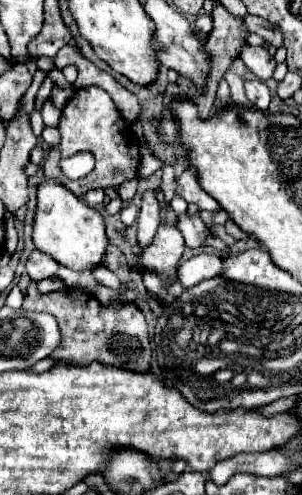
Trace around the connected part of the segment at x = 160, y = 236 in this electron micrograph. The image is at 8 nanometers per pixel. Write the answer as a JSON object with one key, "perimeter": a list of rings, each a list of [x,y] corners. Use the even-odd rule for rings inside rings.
{"perimeter":[[[158,226],[154,240],[142,250],[142,268],[154,270],[160,278],[166,294],[176,300],[186,288],[178,280],[178,262],[184,252],[184,238],[180,230],[170,226]]]}

